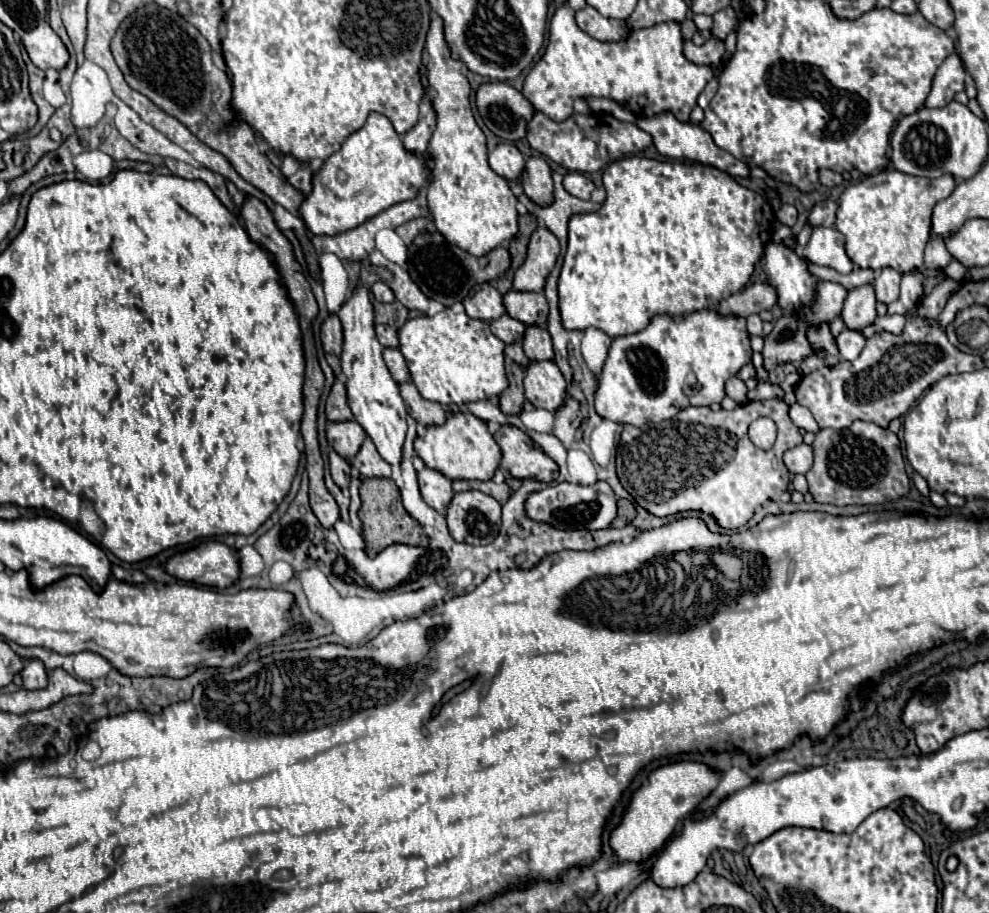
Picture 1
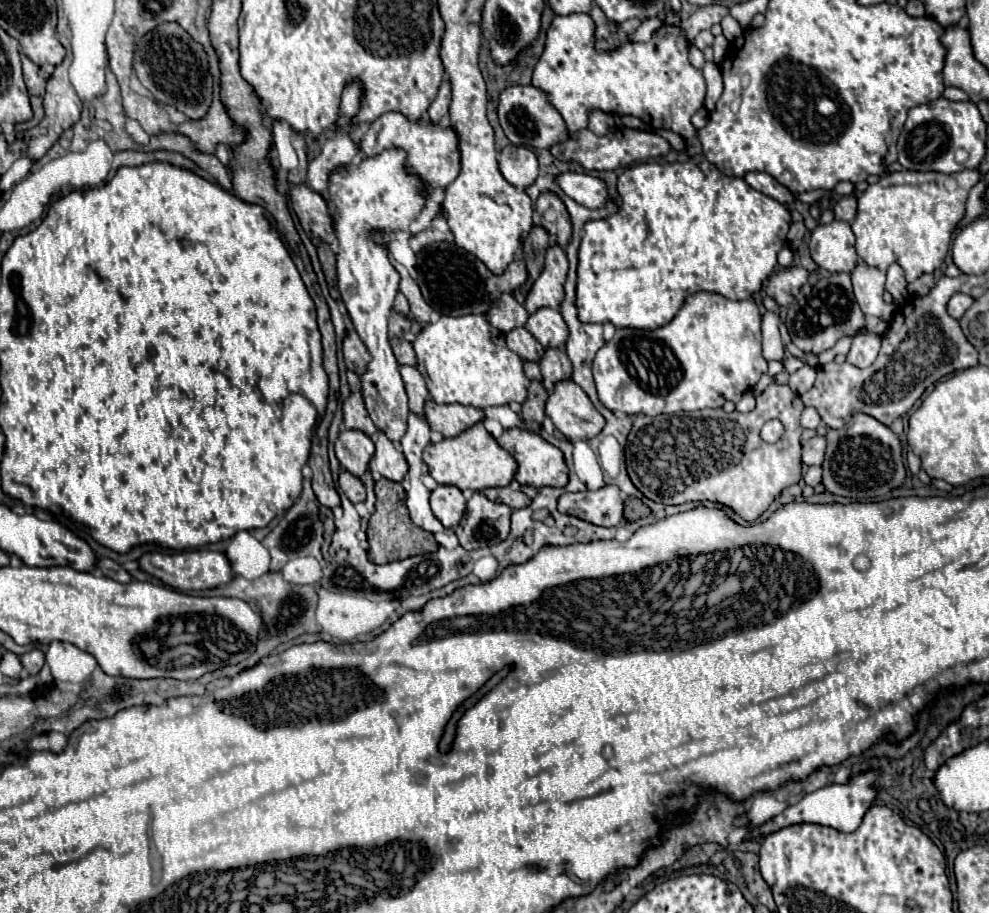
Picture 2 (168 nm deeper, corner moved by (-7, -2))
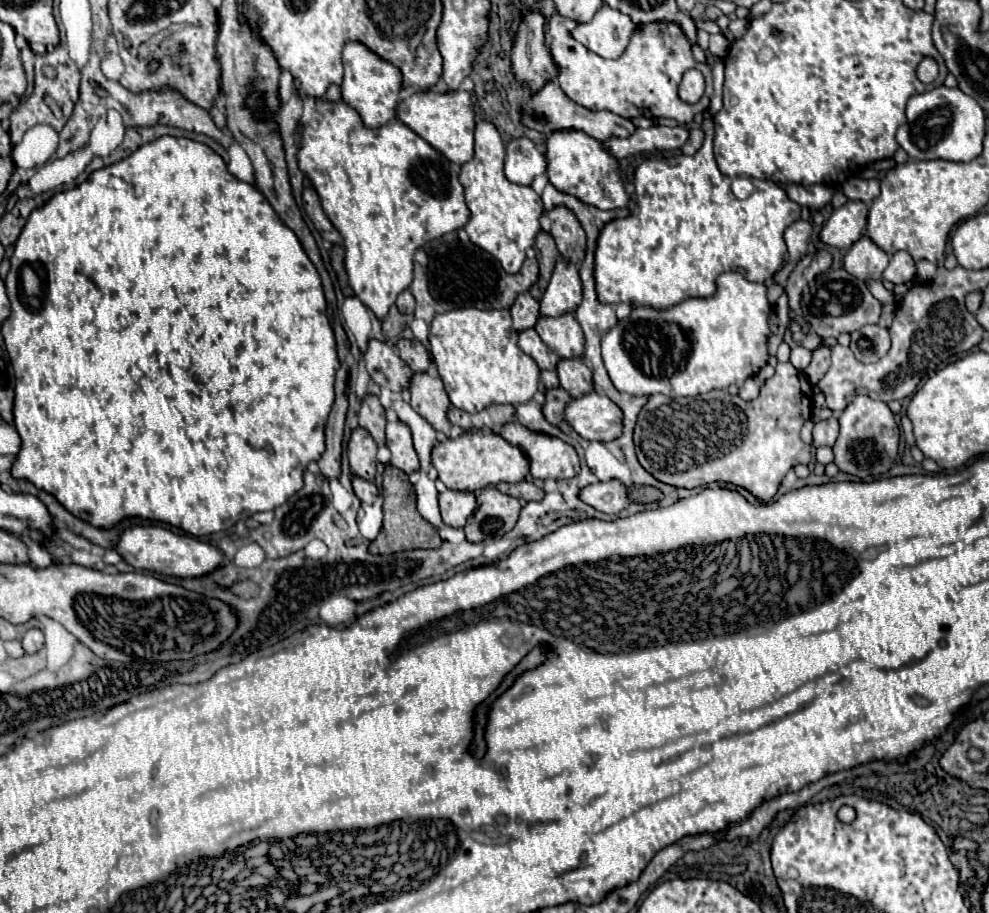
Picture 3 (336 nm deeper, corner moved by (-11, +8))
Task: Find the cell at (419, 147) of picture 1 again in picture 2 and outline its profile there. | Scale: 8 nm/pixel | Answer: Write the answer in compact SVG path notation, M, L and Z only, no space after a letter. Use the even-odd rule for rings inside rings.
M444 81L440 85L438 97L432 101L432 105L428 109L428 119L436 125L442 123L442 119L448 115L448 105L450 105L450 85L448 85L448 81Z

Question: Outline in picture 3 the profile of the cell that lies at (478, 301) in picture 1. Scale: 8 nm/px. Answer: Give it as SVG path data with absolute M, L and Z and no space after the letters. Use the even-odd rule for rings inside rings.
M522 293L514 301L510 313L514 319L514 329L524 331L524 329L530 329L536 325L538 317L540 317L540 303L530 293Z

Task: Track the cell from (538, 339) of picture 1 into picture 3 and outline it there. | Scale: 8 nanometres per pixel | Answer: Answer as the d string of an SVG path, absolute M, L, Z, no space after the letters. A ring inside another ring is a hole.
M560 359L556 371L560 377L560 387L564 387L574 399L594 391L592 371L582 359Z

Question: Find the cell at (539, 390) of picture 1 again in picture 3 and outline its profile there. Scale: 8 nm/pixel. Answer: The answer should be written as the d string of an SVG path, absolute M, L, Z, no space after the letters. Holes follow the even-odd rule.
M598 393L572 399L566 407L566 421L588 441L606 443L618 439L622 433L622 409Z

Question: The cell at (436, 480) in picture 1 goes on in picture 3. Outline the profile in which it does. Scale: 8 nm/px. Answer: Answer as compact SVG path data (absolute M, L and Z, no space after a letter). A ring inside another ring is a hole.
M452 489L440 493L440 515L442 521L450 527L464 527L474 509L476 509L474 493Z

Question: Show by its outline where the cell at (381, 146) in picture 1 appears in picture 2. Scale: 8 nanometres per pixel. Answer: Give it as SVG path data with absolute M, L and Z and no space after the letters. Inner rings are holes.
M384 113L380 115L376 121L372 121L370 129L362 135L360 139L360 151L364 153L364 157L372 157L372 155L380 155L380 151L386 151L386 149L392 149L392 147L398 147L402 151L406 151L406 169L408 173L416 175L420 181L422 181L422 195L424 197L430 197L436 189L446 189L460 173L460 151L458 151L458 139L456 139L456 133L446 127L442 129L440 125L434 125L434 123L424 123L424 121L408 121L402 113Z

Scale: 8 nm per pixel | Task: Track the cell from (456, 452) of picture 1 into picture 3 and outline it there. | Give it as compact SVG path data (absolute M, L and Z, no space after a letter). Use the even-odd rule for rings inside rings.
M464 433L458 439L448 439L444 443L438 443L432 451L432 465L438 471L438 479L448 487L456 491L478 491L488 485L498 483L518 483L522 481L530 467L526 455L504 441L500 435L478 435L478 433Z

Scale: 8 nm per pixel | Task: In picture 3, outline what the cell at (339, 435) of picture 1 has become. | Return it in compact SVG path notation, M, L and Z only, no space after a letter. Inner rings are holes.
M362 427L352 431L350 443L348 443L348 459L350 459L350 469L356 477L374 481L376 473L376 443L370 437L370 433Z

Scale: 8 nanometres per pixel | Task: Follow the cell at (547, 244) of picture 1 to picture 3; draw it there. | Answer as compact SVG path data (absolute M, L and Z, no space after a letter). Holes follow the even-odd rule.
M558 261L550 285L540 301L540 313L544 317L560 317L564 313L574 313L580 301L582 283L578 277L578 267L572 263Z

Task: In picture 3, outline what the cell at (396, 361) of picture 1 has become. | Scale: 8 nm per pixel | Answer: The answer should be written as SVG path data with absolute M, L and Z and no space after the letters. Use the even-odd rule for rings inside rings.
M416 373L412 379L410 395L412 409L422 415L436 431L442 431L448 437L452 427L452 423L448 421L450 401L440 377L430 373Z

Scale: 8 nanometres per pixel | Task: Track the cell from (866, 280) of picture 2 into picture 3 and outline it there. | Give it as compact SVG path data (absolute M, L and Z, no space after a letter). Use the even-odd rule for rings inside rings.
M862 235L844 255L844 269L858 279L880 279L890 257L866 235Z

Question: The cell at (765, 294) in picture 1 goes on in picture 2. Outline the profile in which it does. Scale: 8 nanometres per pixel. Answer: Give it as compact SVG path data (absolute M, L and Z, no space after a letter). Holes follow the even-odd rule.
M793 266L776 271L766 281L764 293L772 297L778 305L786 307L794 299L800 288L807 282L809 272L802 267Z

